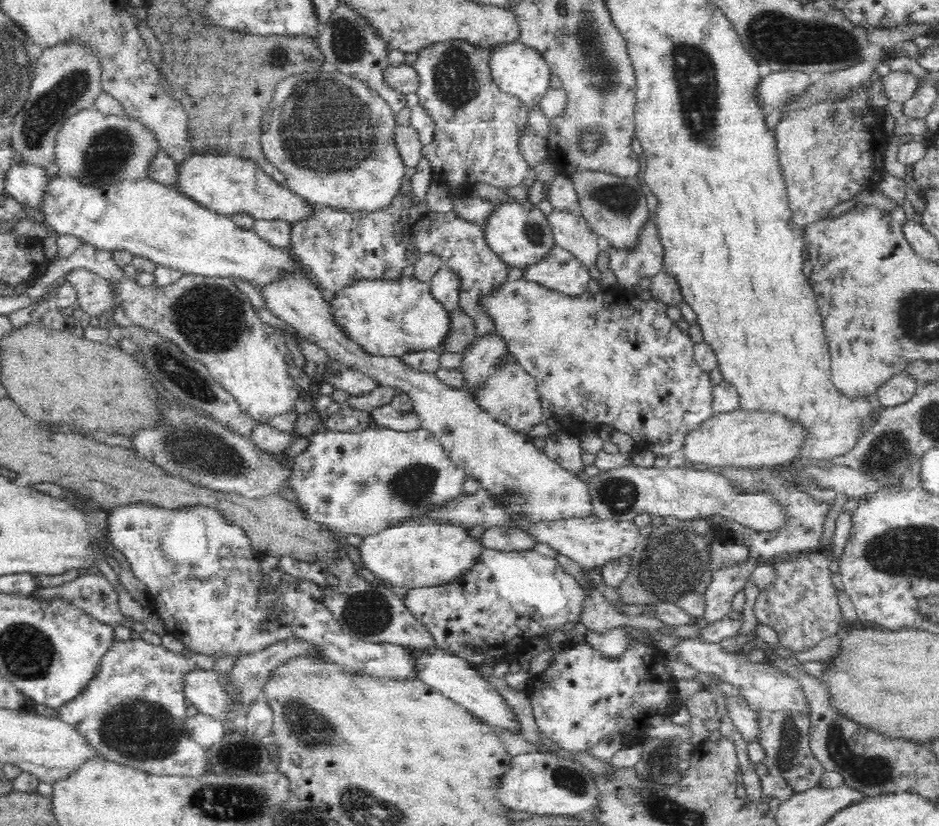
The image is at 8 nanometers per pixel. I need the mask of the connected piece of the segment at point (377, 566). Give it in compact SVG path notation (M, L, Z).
M428 520L381 530L378 534L363 537L358 546L364 566L380 583L406 589L442 586L454 582L472 570L472 566L476 566L485 549L482 538L470 536L468 528L455 523Z

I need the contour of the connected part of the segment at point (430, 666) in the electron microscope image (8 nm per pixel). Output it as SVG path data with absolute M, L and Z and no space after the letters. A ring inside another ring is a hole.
M412 650L419 658L419 674L415 678L438 689L444 696L451 698L454 702L464 706L479 719L486 720L490 726L498 726L502 730L508 730L512 734L522 732L522 722L518 720L514 708L506 702L506 698L499 694L494 686L478 674L478 670L471 666L465 658L454 656L450 651L434 650L434 652L421 652Z

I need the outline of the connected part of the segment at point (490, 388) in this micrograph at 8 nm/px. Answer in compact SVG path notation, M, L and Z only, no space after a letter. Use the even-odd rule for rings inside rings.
M516 361L500 366L474 395L482 410L512 430L526 433L530 427L536 426L542 420L543 409L538 382Z

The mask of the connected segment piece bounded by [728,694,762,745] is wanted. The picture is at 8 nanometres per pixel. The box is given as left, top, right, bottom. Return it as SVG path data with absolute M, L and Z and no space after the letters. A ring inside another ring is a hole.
M741 695L728 696L728 713L732 715L734 725L741 732L742 740L746 744L750 742L758 742L762 727L758 721L758 713L754 712L749 704L741 697Z

